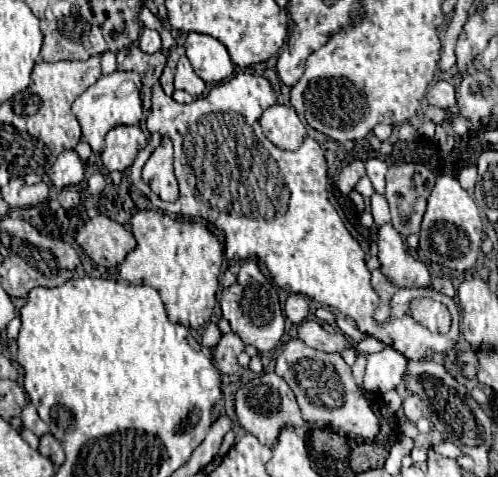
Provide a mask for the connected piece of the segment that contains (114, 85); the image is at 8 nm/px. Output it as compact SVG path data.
M113 72L109 76L101 76L91 88L87 88L75 102L73 102L73 114L77 116L83 132L83 140L91 146L93 152L101 154L105 146L105 136L113 126L121 124L139 124L143 118L141 108L141 78L135 72Z

